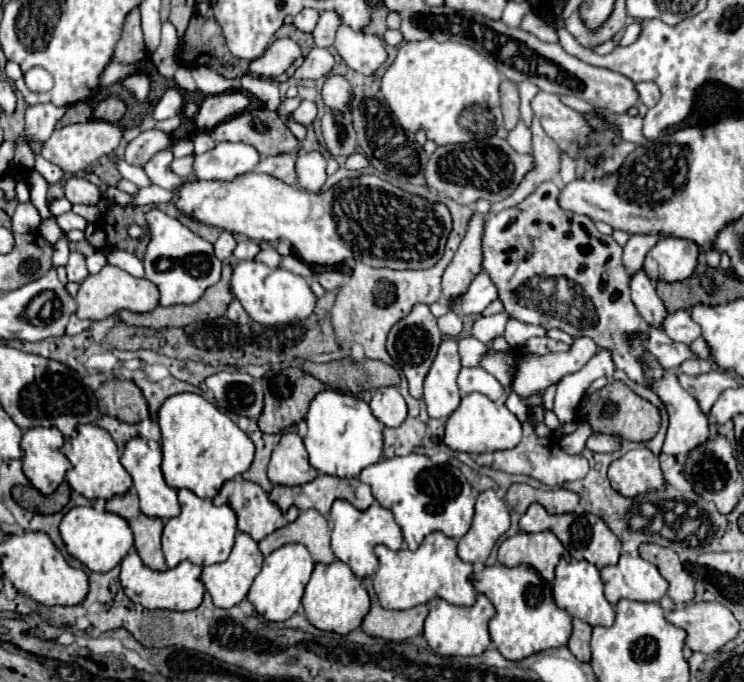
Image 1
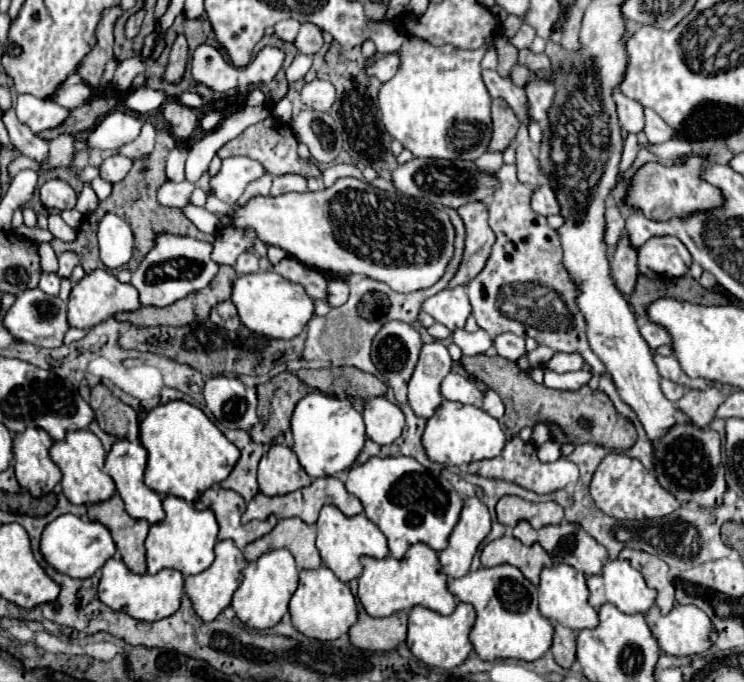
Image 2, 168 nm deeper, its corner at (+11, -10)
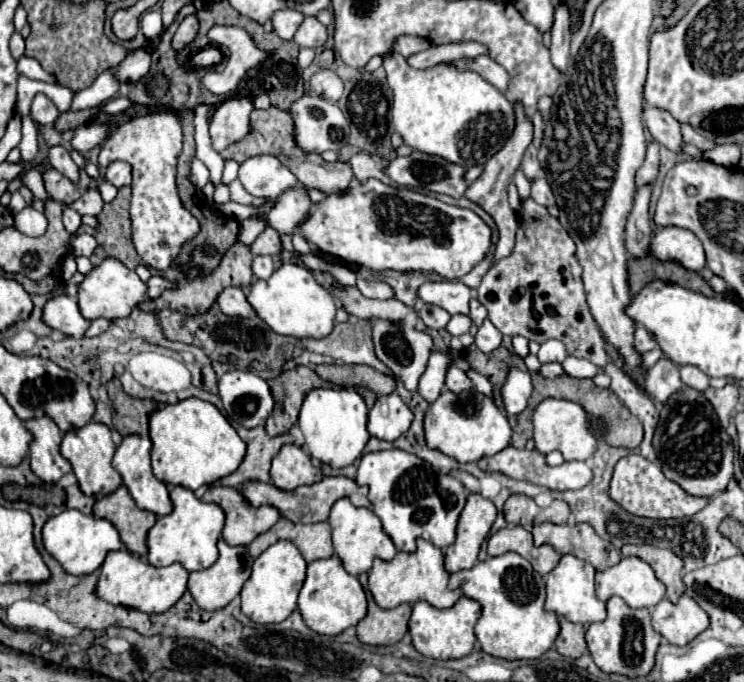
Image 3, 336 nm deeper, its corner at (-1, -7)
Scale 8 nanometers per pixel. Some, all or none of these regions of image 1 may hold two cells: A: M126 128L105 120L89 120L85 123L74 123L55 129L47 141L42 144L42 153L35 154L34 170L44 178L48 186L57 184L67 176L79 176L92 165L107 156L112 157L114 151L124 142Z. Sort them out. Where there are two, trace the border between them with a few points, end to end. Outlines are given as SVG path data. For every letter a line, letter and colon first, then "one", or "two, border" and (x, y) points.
A: two, border (40, 154), (55, 163), (67, 175)

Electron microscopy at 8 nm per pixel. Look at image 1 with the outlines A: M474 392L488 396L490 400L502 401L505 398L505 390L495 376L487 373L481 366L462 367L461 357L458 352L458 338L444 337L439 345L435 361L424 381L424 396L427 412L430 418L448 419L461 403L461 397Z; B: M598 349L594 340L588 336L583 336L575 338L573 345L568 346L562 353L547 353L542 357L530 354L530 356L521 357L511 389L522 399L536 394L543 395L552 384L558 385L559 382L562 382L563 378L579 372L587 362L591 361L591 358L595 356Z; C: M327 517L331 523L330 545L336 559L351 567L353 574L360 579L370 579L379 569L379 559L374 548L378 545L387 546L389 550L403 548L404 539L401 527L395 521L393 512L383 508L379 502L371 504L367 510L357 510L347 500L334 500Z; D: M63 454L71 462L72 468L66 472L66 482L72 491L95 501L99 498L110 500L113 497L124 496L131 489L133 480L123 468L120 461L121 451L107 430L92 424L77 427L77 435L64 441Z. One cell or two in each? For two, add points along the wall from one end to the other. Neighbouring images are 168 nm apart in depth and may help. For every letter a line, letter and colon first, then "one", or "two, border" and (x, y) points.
A: two, border (461, 366), (456, 383), (462, 395)
B: one
C: one
D: one

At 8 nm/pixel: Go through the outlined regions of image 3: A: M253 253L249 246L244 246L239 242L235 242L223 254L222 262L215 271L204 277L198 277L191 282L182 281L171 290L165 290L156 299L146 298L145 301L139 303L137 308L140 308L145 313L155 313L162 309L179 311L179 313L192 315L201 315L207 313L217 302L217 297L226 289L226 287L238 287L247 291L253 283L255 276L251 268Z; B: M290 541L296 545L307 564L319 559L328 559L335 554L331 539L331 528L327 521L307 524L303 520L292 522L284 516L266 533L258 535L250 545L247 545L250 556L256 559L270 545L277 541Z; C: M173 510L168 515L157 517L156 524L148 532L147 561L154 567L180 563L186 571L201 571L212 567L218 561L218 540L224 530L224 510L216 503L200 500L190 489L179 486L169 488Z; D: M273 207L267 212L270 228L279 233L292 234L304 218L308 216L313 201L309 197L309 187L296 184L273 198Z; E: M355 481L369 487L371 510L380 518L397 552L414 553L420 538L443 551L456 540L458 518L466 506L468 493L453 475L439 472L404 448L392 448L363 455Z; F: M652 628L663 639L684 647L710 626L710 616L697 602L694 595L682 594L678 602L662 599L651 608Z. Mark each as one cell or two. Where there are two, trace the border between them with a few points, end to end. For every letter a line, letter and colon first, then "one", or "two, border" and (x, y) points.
A: one
B: one
C: one
D: one
E: one
F: one

